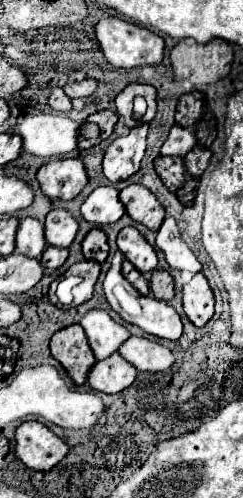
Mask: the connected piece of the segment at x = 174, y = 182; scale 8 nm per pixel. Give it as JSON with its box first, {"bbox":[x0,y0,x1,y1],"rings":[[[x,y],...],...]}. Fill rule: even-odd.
{"bbox":[154,156,184,192],"rings":[[[158,156],[154,160],[156,164],[156,172],[160,176],[160,180],[164,182],[164,186],[172,192],[176,192],[182,184],[184,184],[184,160],[182,158],[172,158],[172,156]]]}

